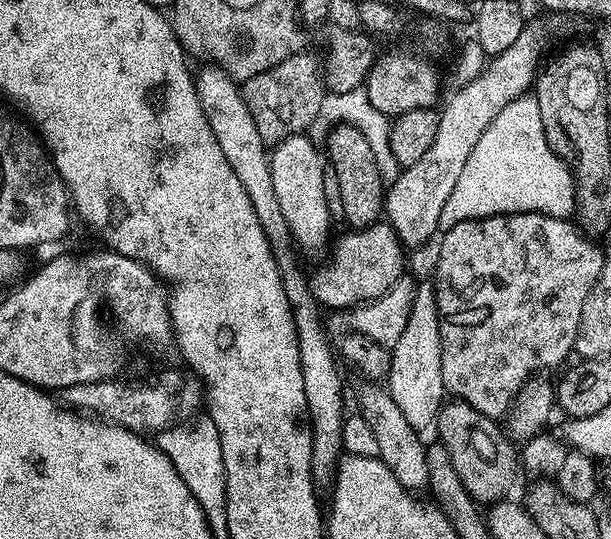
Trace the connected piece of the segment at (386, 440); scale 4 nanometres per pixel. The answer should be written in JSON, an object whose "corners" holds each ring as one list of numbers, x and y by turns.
{"corners":[[377,382,360,383,358,415,363,416,365,422,373,430,377,438,380,451,378,459,383,461,389,470,393,470,393,478,401,482,401,486,408,490,415,488,426,489,429,482,429,462,427,461,427,449,425,440,422,440,420,433,401,414,397,402,393,402,390,392]]}

